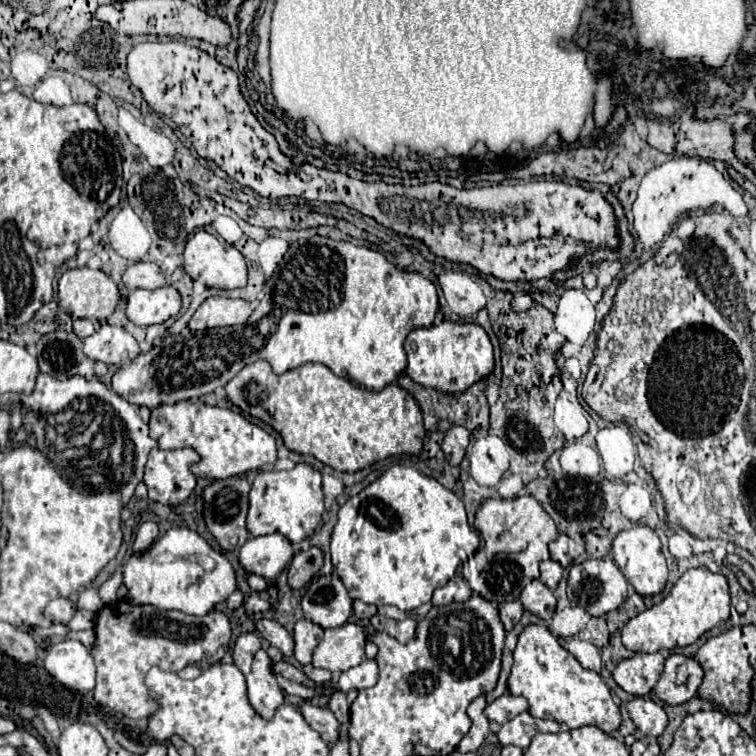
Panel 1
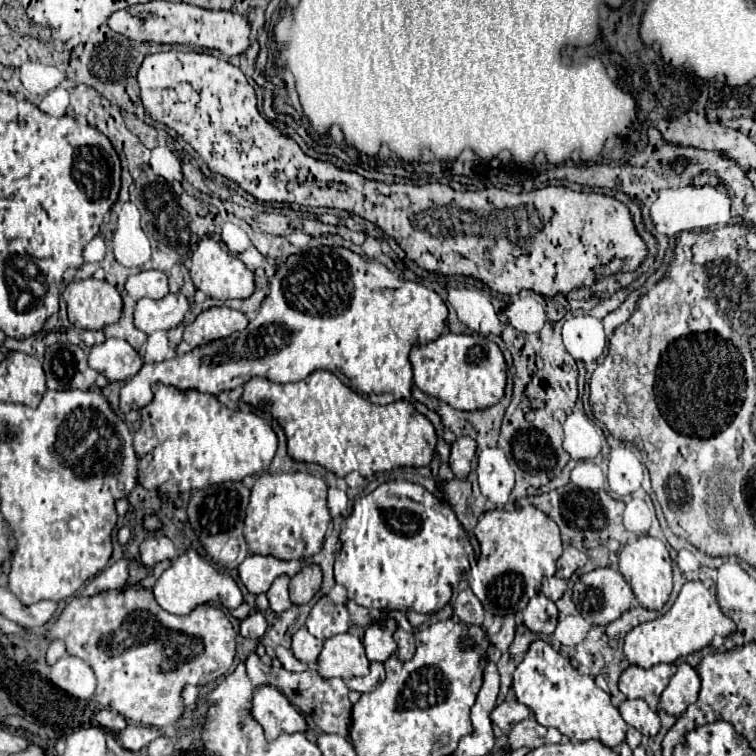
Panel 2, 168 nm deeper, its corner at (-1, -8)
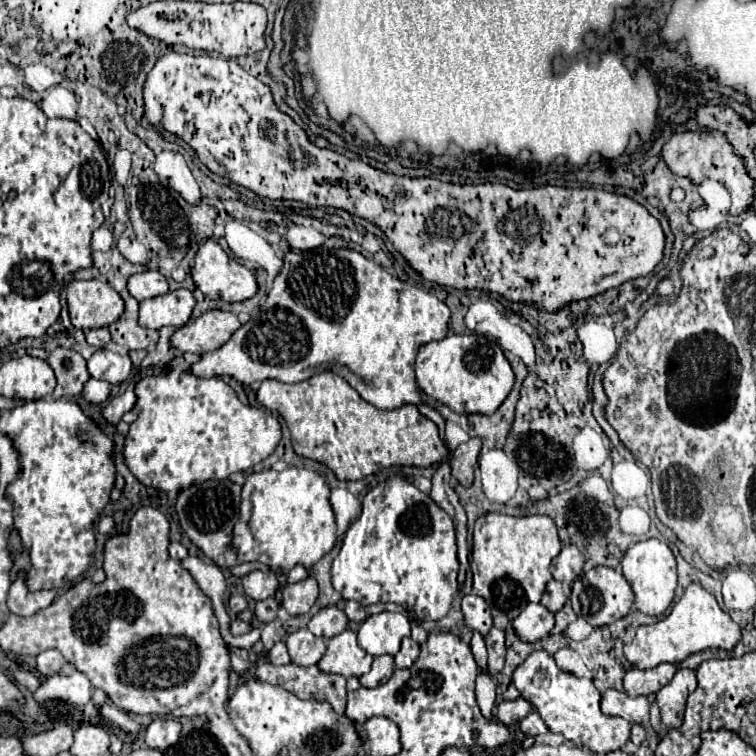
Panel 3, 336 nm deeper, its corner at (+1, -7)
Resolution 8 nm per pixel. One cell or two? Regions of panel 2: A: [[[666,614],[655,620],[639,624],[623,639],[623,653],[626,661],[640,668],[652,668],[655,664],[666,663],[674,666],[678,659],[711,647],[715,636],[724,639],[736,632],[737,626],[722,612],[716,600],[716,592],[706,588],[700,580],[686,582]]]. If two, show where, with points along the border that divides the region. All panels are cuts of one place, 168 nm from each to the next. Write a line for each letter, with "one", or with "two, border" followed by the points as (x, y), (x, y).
A: one

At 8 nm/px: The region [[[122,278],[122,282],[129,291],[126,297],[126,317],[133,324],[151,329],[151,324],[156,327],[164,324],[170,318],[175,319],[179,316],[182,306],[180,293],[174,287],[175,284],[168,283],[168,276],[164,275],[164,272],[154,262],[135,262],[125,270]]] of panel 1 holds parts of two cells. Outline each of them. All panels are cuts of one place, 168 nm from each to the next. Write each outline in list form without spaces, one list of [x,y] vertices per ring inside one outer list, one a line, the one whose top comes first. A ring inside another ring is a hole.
[[[139,261],[131,264],[122,275],[127,290],[156,290],[167,285],[168,276],[155,264],[149,261]]]
[[[167,283],[156,290],[130,291],[126,297],[127,319],[136,326],[151,329],[151,324],[156,327],[170,318],[177,318],[182,306],[182,298],[174,286],[173,283]]]

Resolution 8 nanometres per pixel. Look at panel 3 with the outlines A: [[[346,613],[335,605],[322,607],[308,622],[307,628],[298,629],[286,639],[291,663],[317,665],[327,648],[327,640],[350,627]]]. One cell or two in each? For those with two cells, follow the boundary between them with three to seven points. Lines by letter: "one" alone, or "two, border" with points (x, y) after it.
A: two, border (307, 627), (314, 634), (326, 640)

